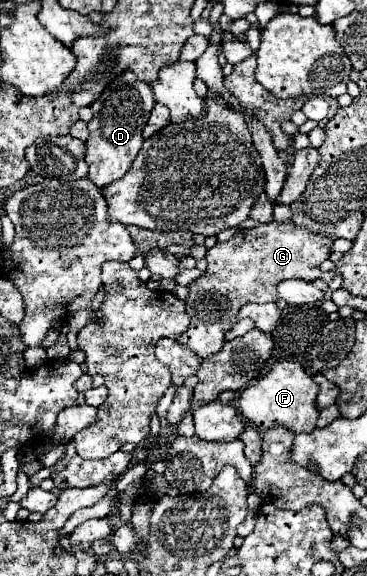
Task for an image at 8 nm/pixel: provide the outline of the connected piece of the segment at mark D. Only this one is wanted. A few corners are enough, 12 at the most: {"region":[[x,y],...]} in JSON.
{"region":[[132,71],[92,105],[86,141],[96,187],[124,177],[156,101]]}

